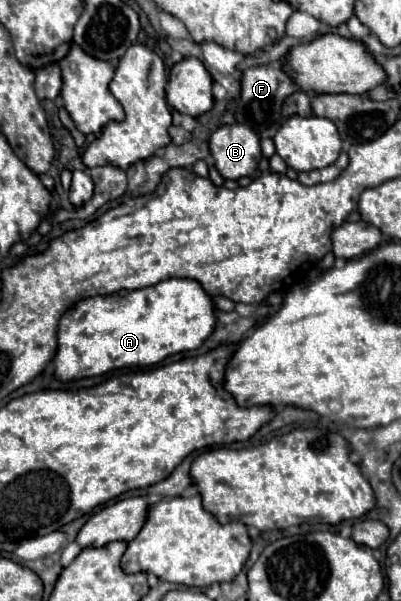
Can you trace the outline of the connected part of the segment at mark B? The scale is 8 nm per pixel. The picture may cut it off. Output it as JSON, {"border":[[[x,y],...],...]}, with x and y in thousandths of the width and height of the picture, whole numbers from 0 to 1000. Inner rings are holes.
{"border":[[[551,208],[521,228],[521,251],[536,281],[561,298],[601,298],[626,291],[651,268],[646,228],[611,208]]]}

